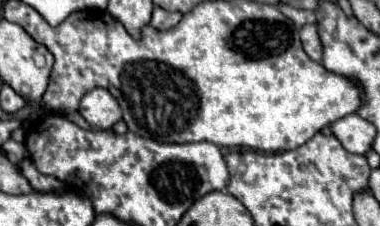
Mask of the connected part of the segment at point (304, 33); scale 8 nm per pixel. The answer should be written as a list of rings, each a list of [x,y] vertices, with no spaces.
[[[307,25],[307,27],[301,29],[301,43],[303,43],[305,53],[313,61],[321,61],[323,47],[321,47],[321,41],[319,41],[319,35],[317,35],[317,25]]]

